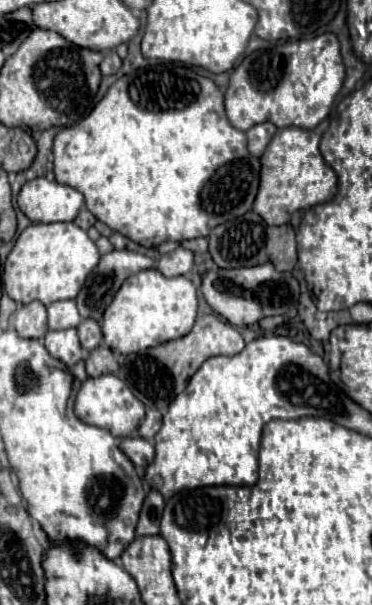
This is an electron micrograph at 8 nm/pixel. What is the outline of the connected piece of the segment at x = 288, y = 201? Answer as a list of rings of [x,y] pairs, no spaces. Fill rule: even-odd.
[[[297,126],[281,128],[273,136],[269,148],[261,156],[261,184],[253,210],[269,222],[269,226],[287,224],[297,210],[309,210],[317,204],[329,202],[337,192],[337,174],[323,160],[319,152],[321,136],[315,130]]]

